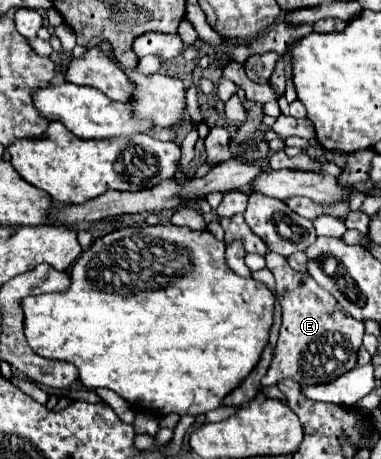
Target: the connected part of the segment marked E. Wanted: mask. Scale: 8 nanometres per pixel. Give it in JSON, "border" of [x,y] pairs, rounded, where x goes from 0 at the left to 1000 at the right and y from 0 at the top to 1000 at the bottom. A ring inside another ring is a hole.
{"border":[[[701,549],[696,566],[701,584],[722,601],[722,632],[727,654],[743,671],[743,697],[717,789],[685,837],[717,841],[722,832],[748,824],[764,824],[790,841],[853,837],[932,802],[937,767],[953,749],[958,728],[953,702],[911,688],[885,662],[885,654],[858,632],[848,632],[811,597],[780,597],[774,588],[764,588],[753,562],[722,549]]]}

